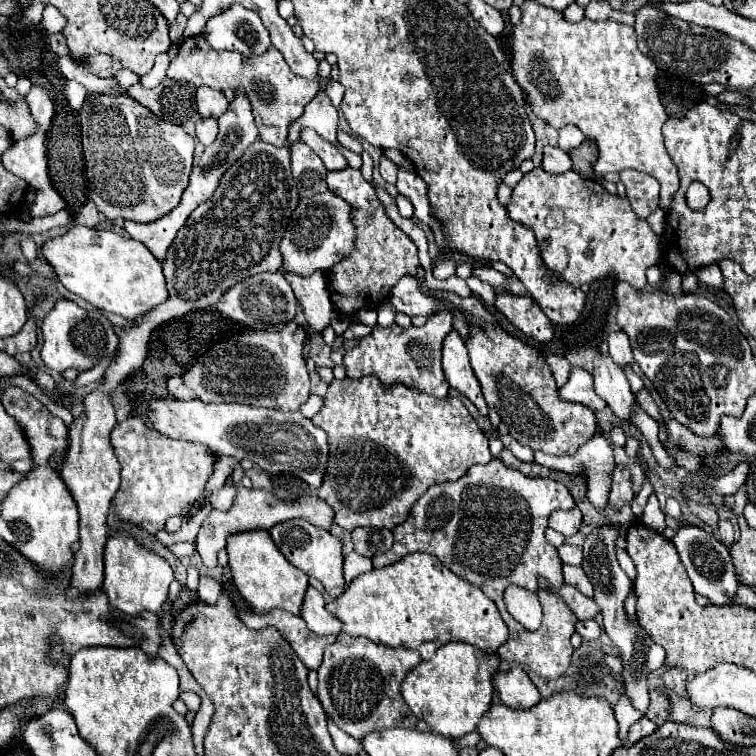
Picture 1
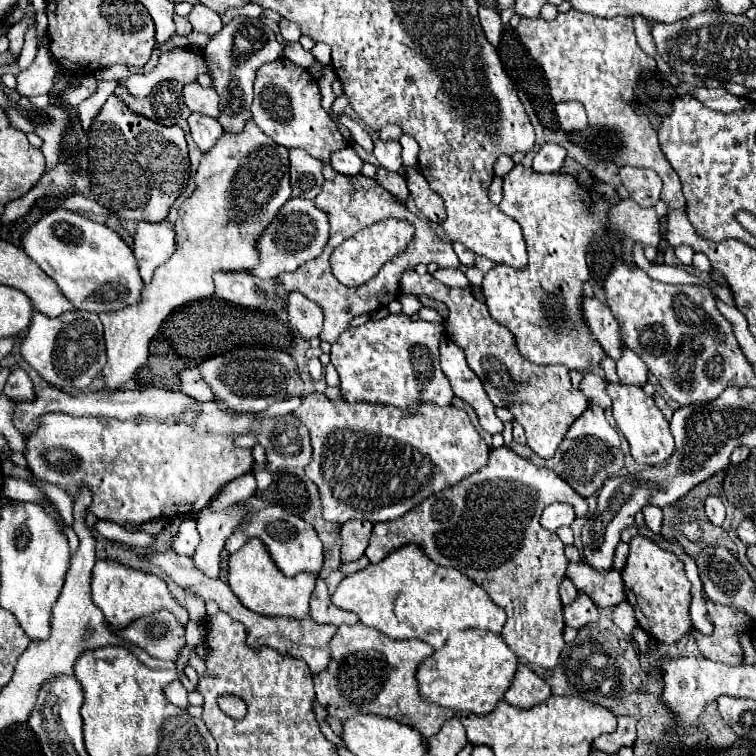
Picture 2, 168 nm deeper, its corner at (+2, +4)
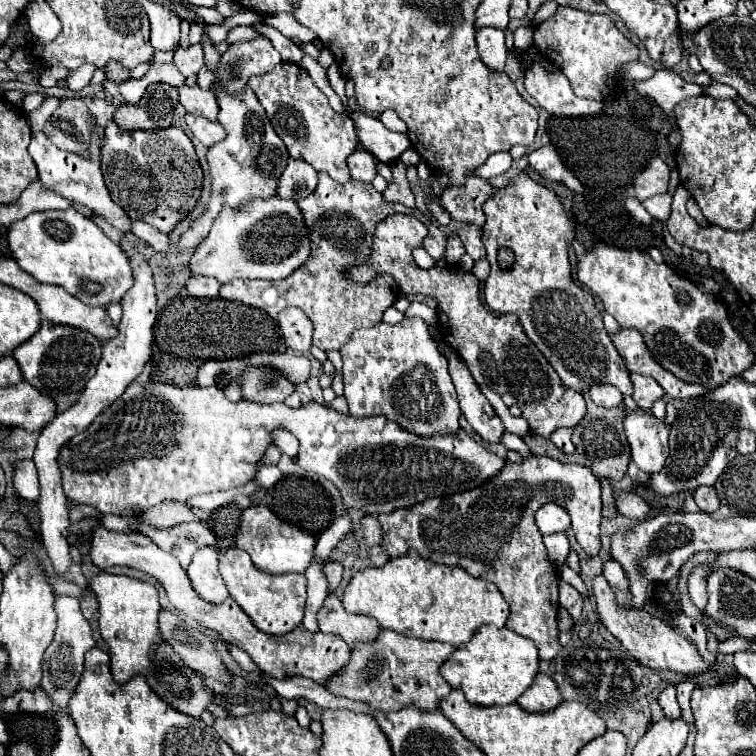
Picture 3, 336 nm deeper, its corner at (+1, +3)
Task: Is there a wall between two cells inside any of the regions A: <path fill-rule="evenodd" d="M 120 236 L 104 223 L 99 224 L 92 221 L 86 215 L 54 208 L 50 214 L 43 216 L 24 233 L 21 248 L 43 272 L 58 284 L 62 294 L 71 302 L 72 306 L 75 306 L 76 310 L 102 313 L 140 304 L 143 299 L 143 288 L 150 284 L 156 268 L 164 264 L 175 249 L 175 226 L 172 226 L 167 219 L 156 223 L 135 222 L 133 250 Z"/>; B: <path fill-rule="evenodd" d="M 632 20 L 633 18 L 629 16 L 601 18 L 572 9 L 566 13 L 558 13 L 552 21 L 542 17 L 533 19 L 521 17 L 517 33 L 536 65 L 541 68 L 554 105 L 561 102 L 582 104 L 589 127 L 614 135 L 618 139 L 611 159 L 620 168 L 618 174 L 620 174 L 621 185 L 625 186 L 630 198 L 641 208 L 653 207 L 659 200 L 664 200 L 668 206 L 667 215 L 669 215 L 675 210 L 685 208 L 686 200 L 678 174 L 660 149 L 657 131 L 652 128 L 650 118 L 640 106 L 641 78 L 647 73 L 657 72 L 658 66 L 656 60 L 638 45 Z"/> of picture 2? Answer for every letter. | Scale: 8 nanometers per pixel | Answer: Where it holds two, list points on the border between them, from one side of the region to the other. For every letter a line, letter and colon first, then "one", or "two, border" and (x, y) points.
A: two, border (133, 250), (132, 252), (138, 263), (139, 276), (145, 284)
B: two, border (619, 167), (632, 165), (653, 169), (659, 175), (662, 183), (659, 194), (660, 199)

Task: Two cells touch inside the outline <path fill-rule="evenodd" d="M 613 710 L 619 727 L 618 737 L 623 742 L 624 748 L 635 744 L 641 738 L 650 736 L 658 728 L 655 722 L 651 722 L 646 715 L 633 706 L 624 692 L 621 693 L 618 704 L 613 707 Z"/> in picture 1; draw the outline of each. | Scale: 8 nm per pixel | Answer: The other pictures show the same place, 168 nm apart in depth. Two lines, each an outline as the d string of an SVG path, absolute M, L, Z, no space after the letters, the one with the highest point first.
M624 692L621 693L618 704L613 707L613 710L619 727L618 737L623 742L622 747L627 748L630 745L627 739L628 730L634 722L642 718L643 714L633 706L628 695Z
M643 715L642 718L640 718L637 722L634 722L628 730L627 739L629 744L635 744L638 740L641 740L641 738L650 736L650 734L656 731L656 728L658 728L656 723L651 722L648 718L646 718L646 715Z

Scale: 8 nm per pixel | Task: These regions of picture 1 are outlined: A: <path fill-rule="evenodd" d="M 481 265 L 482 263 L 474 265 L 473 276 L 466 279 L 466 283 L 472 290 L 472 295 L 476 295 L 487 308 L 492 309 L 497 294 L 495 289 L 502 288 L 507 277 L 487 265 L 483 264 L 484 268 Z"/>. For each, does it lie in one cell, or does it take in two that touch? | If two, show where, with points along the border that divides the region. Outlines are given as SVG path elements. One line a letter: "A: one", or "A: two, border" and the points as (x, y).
A: two, border (473, 276), (476, 275), (494, 289)

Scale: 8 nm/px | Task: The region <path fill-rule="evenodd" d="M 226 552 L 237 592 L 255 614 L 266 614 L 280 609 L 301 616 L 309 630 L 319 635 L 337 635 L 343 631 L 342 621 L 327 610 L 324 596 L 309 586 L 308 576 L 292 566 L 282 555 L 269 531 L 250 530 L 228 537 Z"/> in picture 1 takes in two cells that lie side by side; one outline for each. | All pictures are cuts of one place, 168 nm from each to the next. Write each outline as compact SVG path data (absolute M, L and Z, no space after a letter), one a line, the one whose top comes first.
M250 530L228 537L226 552L229 567L237 592L255 614L266 614L280 609L301 616L302 606L308 588L308 576L292 566L282 555L269 531Z
M308 586L304 598L301 618L309 630L319 635L337 635L343 631L342 621L327 610L324 596L316 588Z

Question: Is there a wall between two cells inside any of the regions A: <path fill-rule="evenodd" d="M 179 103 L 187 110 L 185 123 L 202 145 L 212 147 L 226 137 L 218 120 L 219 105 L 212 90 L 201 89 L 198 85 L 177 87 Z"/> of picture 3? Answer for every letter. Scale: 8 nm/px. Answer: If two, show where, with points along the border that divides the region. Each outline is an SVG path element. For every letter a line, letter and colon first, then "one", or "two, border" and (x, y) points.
A: two, border (188, 114), (203, 116), (217, 120)

